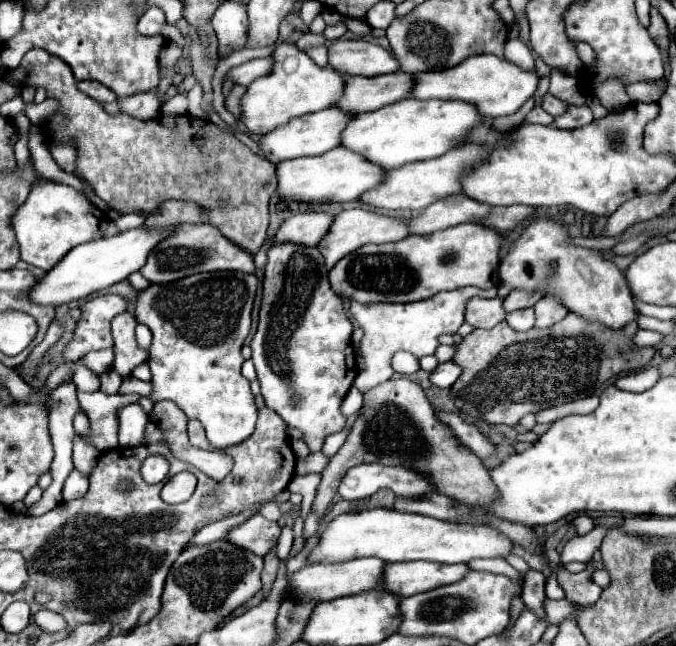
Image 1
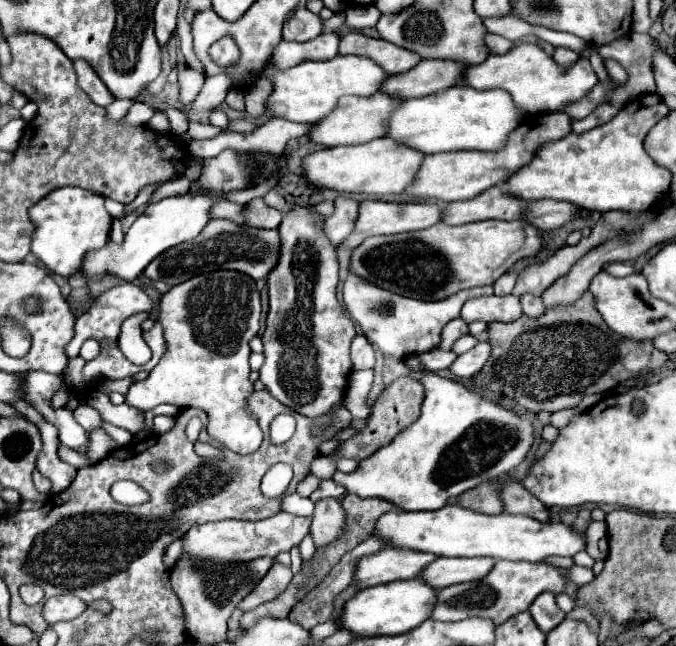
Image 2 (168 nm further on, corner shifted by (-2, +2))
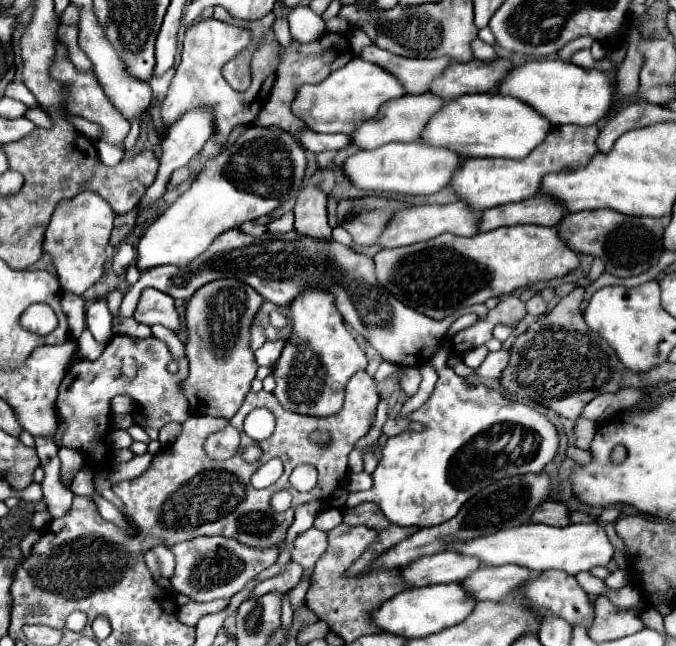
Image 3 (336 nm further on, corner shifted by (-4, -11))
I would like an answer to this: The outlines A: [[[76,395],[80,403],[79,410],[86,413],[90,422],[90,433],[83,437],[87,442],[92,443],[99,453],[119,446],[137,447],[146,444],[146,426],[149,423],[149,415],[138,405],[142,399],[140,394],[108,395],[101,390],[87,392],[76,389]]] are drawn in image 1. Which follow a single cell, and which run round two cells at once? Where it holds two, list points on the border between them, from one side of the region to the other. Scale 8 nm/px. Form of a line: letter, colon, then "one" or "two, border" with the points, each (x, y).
A: two, border (137, 404), (127, 404), (119, 412), (117, 428), (117, 442), (119, 445)

